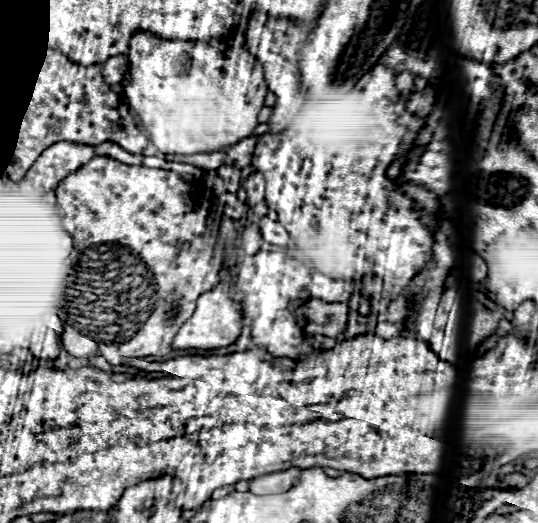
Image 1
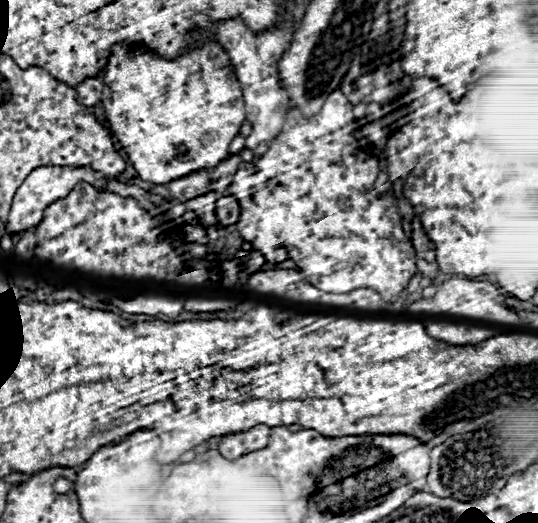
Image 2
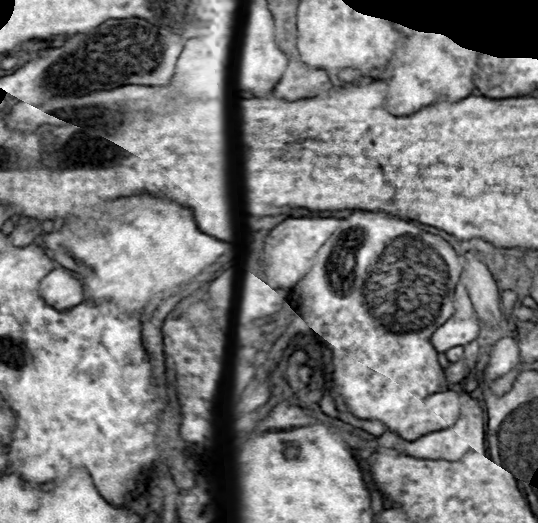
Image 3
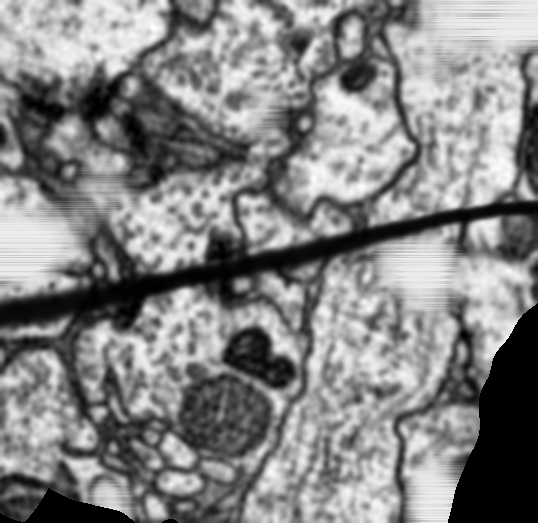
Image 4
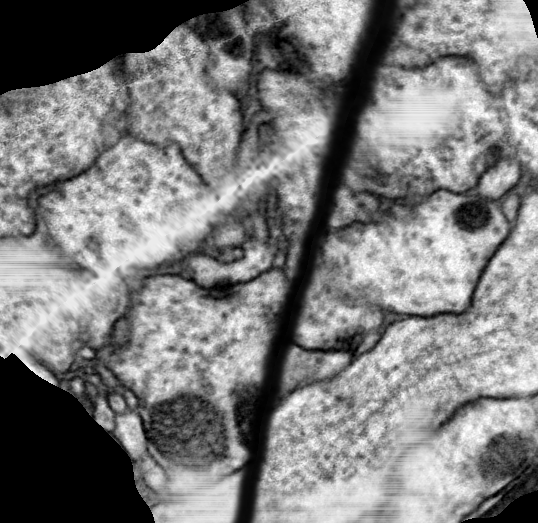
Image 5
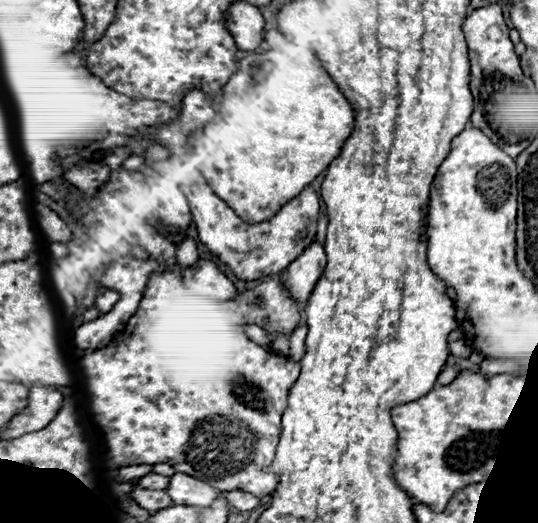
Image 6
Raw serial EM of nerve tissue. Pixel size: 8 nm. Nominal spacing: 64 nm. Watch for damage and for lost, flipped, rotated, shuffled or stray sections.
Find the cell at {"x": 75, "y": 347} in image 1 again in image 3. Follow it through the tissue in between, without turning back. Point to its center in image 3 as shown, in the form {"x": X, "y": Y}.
{"x": 481, "y": 289}

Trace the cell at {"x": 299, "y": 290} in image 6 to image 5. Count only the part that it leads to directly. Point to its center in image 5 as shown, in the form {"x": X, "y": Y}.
{"x": 331, "y": 363}

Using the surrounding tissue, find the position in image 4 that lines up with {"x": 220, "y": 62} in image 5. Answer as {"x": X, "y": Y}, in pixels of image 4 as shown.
{"x": 3, "y": 157}

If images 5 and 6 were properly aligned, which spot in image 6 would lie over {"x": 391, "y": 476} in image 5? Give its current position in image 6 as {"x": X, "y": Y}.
{"x": 436, "y": 288}

